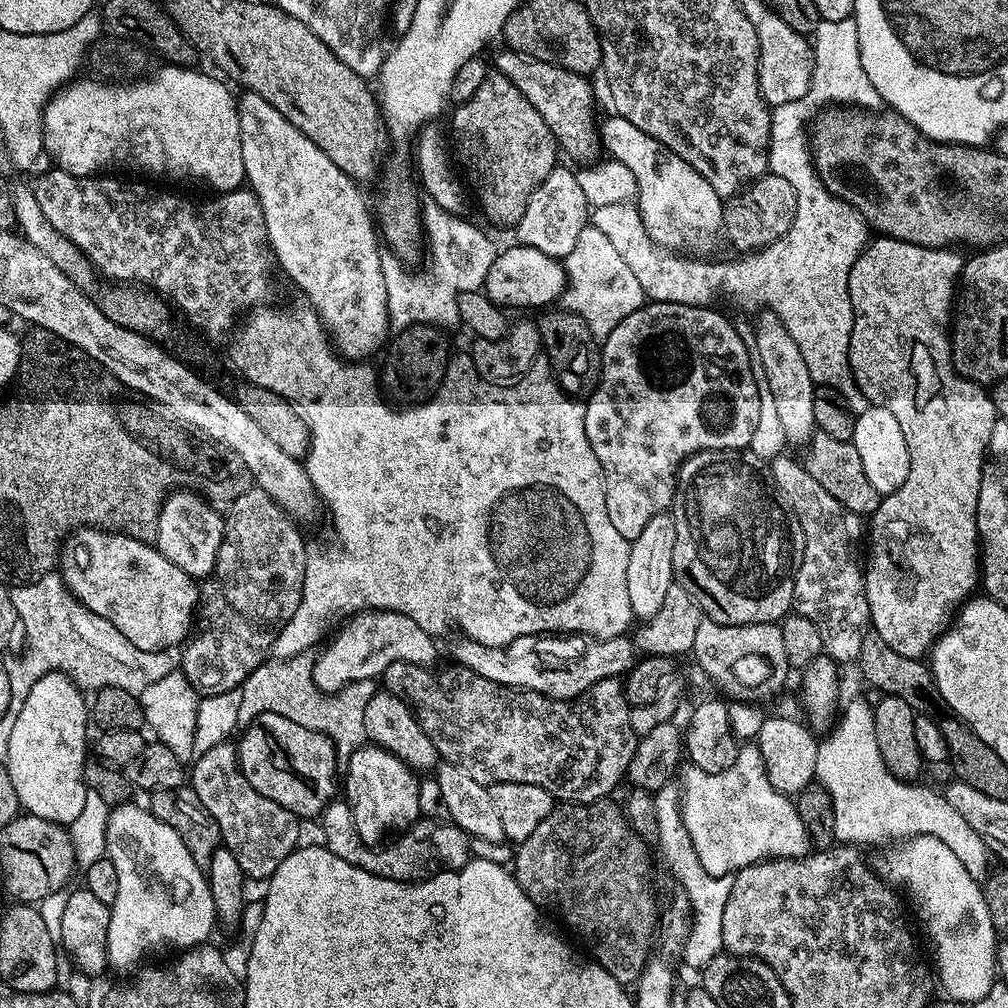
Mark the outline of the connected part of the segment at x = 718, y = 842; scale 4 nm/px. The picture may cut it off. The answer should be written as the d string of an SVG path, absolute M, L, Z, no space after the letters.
M750 742L736 754L736 762L718 773L704 772L689 767L684 776L684 806L678 810L685 830L692 839L698 862L714 876L731 876L741 868L773 858L800 858L809 851L810 839L796 812L795 803L787 795L778 792L770 784L764 770L762 754L757 745Z

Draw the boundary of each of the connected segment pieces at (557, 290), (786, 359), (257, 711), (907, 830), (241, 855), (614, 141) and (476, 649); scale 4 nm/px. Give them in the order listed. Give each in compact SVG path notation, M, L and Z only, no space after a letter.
M517 243L516 248L501 251L486 274L482 292L496 305L510 308L540 308L561 299L566 291L564 265L557 257L542 254L542 250Z
M770 310L761 313L756 324L754 323L756 344L779 421L782 422L788 442L806 442L811 439L812 433L817 431L814 422L814 394L817 385L813 384L810 378L810 370L806 370L806 361L802 359L802 350L798 350L798 342L790 338L790 330L786 330L783 322Z
M272 658L257 666L238 689L242 694L242 706L238 706L237 725L247 726L263 712L273 712L282 714L282 718L290 718L290 722L298 722L298 726L321 732L323 736L339 738L343 732L363 733L366 702L370 702L372 695L378 691L377 681L359 680L335 694L325 694L312 680L313 661L304 659L308 658Z
M864 696L850 699L834 732L818 746L815 781L831 799L833 837L852 846L878 844L886 838L936 837L952 850L972 877L983 879L989 871L987 842L952 808L943 793L894 778L879 753L873 707L871 699Z
M225 742L196 756L190 768L190 791L200 800L200 805L214 818L220 831L223 847L229 848L238 858L245 877L252 882L264 882L274 870L301 843L301 821L278 802L270 802L240 772L238 748L235 743Z
M615 114L609 116L603 123L602 121L599 123L599 143L603 151L606 154L608 152L607 155L611 159L616 160L622 166L626 166L626 170L630 170L630 174L634 174L640 217L650 234L650 238L654 238L656 244L667 245L669 243L668 227L672 227L676 232L685 232L692 240L698 239L699 236L712 236L716 231L719 233L724 226L724 208L726 204L721 193L716 191L715 183L709 177L708 181L698 169L692 166L690 161L683 160L678 153L670 152L671 149L660 144L644 131L638 130L628 119Z
M541 634L523 636L505 648L482 646L473 640L468 646L464 638L464 646L458 647L468 648L468 652L450 654L451 659L466 662L467 668L482 674L482 678L511 688L529 688L555 700L573 700L600 680L623 677L638 660L638 649L627 635L597 640L583 634Z

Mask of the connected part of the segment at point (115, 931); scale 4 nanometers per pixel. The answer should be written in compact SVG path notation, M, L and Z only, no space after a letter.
M129 802L113 807L108 813L108 825L106 826L106 856L112 860L118 876L118 896L110 905L112 913L110 914L110 930L108 931L108 963L114 969L132 968L147 952L160 952L163 948L180 948L179 950L192 950L205 943L209 939L208 935L212 932L212 927L218 924L214 898L210 894L208 877L205 869L199 868L190 858L190 850L186 850L186 842L178 838L178 830L166 826L147 807L139 808L136 802Z

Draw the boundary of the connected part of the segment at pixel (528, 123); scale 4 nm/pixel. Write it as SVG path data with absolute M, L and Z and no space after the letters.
M495 70L489 71L474 96L464 104L455 105L454 111L452 132L456 135L455 159L459 163L461 160L465 170L476 176L472 184L477 188L476 196L480 199L485 214L498 224L515 226L522 214L526 214L526 202L530 202L530 194L534 194L534 190L538 190L540 183L557 167L558 145L550 126L546 126L542 114L538 114L538 110L530 106L522 90L518 90L518 86L510 82L510 78Z

